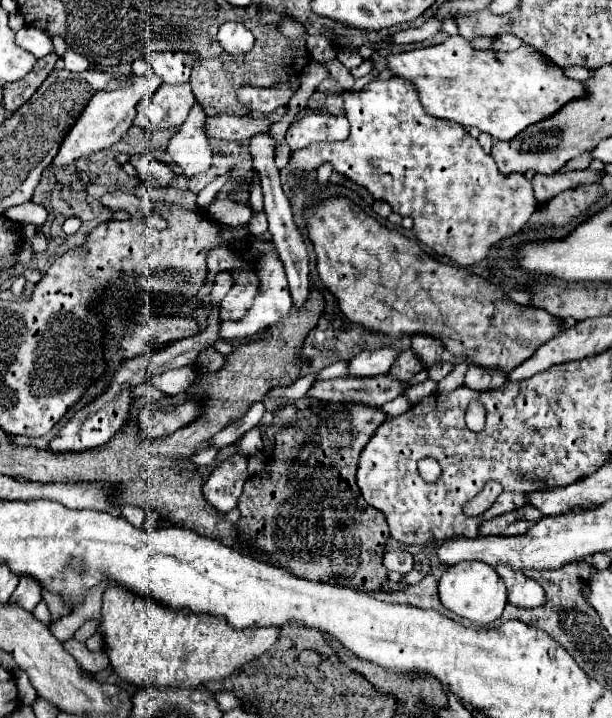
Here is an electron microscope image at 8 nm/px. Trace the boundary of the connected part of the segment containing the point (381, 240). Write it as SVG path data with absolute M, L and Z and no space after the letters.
M327 199L315 203L305 211L309 239L317 253L317 271L323 285L337 297L341 311L363 327L389 337L407 337L415 333L427 333L445 345L455 357L463 357L473 365L491 369L499 367L505 373L527 361L539 345L549 341L561 331L559 319L551 317L545 309L525 307L513 303L497 285L483 277L469 273L467 269L453 267L429 257L417 243L403 237L399 231L391 231L363 213L349 199Z

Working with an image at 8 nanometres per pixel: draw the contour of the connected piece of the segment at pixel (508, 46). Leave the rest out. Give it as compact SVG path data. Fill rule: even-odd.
M504 34L494 38L494 41L489 49L493 51L506 52L515 50L521 46L527 45L523 44L523 42L513 34Z

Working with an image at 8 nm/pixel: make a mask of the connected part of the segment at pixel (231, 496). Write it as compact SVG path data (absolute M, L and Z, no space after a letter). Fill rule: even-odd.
M237 455L233 463L221 463L207 479L203 485L203 495L205 499L219 509L221 513L231 511L237 507L237 501L241 497L243 485L249 477L247 473L247 459L245 455Z

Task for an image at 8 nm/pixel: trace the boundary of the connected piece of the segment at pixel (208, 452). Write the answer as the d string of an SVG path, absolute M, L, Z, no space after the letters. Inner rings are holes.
M201 447L201 449L197 449L197 451L189 457L189 461L195 463L195 465L199 465L199 467L207 467L207 465L211 465L211 463L215 461L217 453L219 453L217 447L211 447L211 449L209 449L209 447Z

